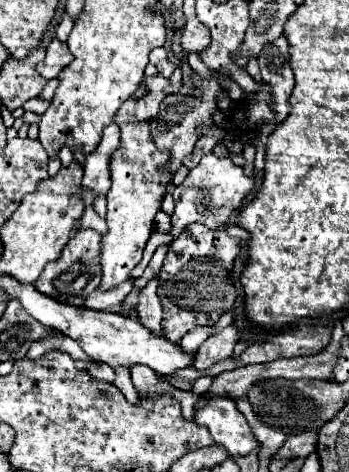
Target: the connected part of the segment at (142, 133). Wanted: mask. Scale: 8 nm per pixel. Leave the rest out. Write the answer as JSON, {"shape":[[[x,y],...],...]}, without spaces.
{"shape":[[[145,124],[121,126],[121,144],[111,160],[111,190],[107,192],[107,226],[109,230],[101,234],[101,270],[103,278],[99,290],[111,290],[127,280],[131,280],[133,268],[141,262],[143,248],[151,236],[153,218],[161,210],[161,200],[169,178],[159,174],[159,168],[167,162],[167,154],[159,152]]]}

